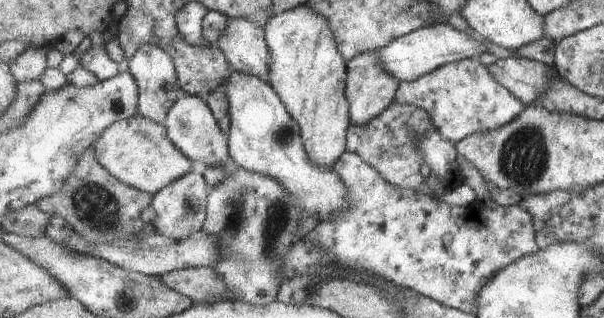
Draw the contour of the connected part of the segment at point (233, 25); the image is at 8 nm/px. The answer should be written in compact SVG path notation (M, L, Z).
M230 19L218 40L234 71L264 79L271 84L271 54L265 30L248 19Z

